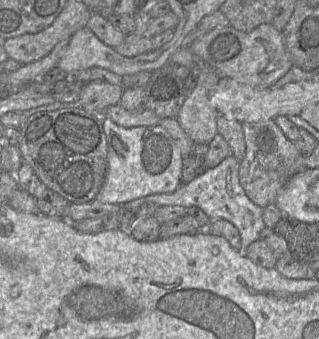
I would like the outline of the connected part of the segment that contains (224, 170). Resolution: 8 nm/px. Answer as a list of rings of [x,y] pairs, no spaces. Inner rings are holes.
[[[233,155],[229,156],[218,166],[207,169],[191,182],[180,185],[172,193],[152,194],[119,205],[123,209],[136,209],[144,203],[152,203],[158,207],[167,205],[179,205],[186,208],[198,207],[211,221],[227,220],[238,229],[241,237],[241,248],[239,250],[244,254],[247,247],[259,239],[260,232],[266,226],[263,221],[263,208],[250,200],[240,183],[239,164],[240,162]]]

